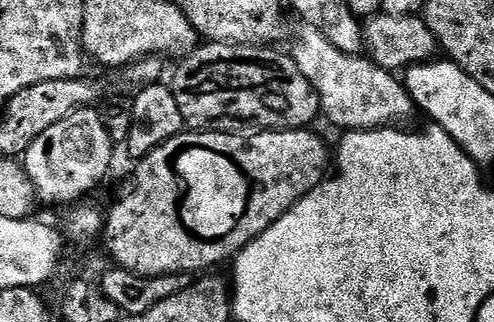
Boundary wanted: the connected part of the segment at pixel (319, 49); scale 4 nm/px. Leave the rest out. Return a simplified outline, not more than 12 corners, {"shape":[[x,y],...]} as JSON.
{"shape":[[313,28],[295,64],[322,115],[347,132],[399,126],[417,109],[396,73]]}

